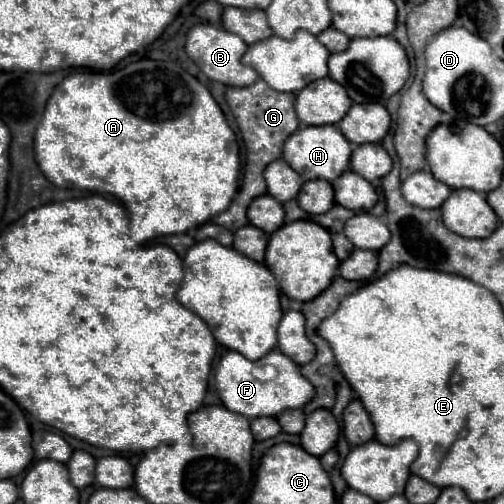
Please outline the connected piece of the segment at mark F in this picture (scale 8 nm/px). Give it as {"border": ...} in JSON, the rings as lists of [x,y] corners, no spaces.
{"border":[[[230,350],[215,369],[215,385],[221,402],[228,410],[248,418],[272,416],[276,418],[282,410],[302,408],[312,396],[312,384],[300,374],[296,362],[286,358],[280,350],[272,350],[258,362],[250,362],[242,354]]]}

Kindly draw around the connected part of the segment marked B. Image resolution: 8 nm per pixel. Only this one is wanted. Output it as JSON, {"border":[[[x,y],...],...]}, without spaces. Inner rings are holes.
{"border":[[[208,22],[206,24],[196,24],[188,32],[184,48],[186,48],[186,54],[200,66],[200,70],[216,82],[222,82],[226,86],[244,88],[244,86],[250,86],[258,80],[258,72],[250,70],[250,66],[242,64],[242,54],[246,54],[248,44],[242,42],[242,38],[238,38],[238,34],[230,34],[222,28],[216,28],[212,24],[208,24]]]}

